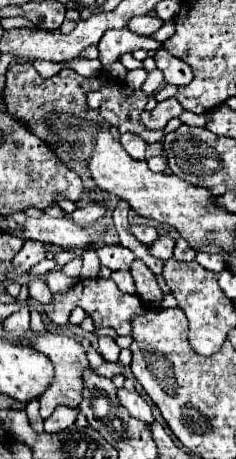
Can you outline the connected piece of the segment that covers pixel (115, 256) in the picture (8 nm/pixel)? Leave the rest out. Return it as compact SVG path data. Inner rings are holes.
M103 245L99 249L95 249L99 261L103 267L109 267L111 271L119 271L119 269L129 269L131 261L135 259L135 255L121 245Z

